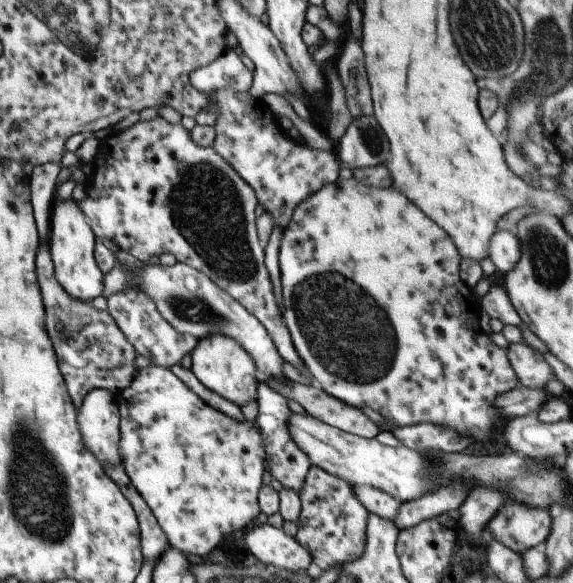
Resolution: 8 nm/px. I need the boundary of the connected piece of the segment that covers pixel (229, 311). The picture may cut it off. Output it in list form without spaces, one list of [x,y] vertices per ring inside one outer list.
[[[116,262],[116,266],[104,274],[102,295],[107,298],[116,292],[128,290],[130,286],[138,286],[156,304],[160,316],[165,318],[176,332],[189,334],[197,339],[214,336],[217,333],[230,336],[250,354],[260,378],[265,380],[274,378],[280,382],[288,382],[282,372],[284,360],[278,354],[264,325],[249,310],[234,300],[234,297],[214,284],[203,272],[178,262],[172,266],[144,262],[140,272],[128,272],[120,262]]]

